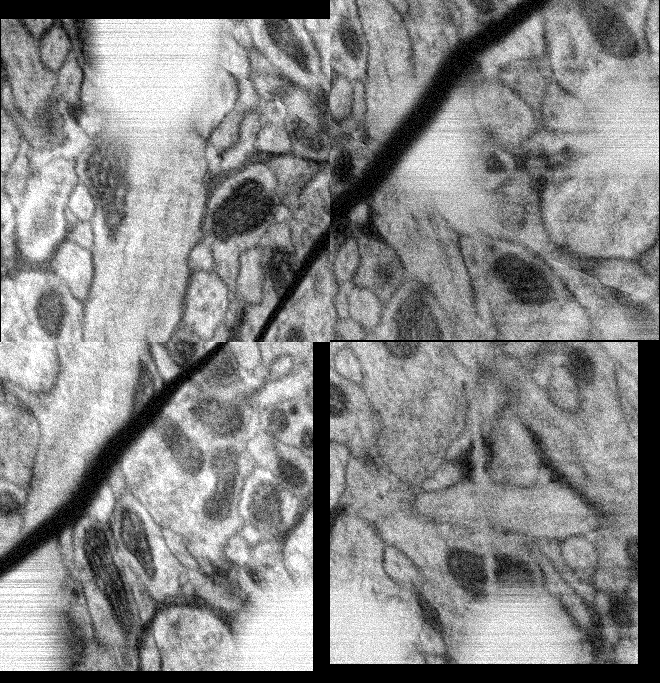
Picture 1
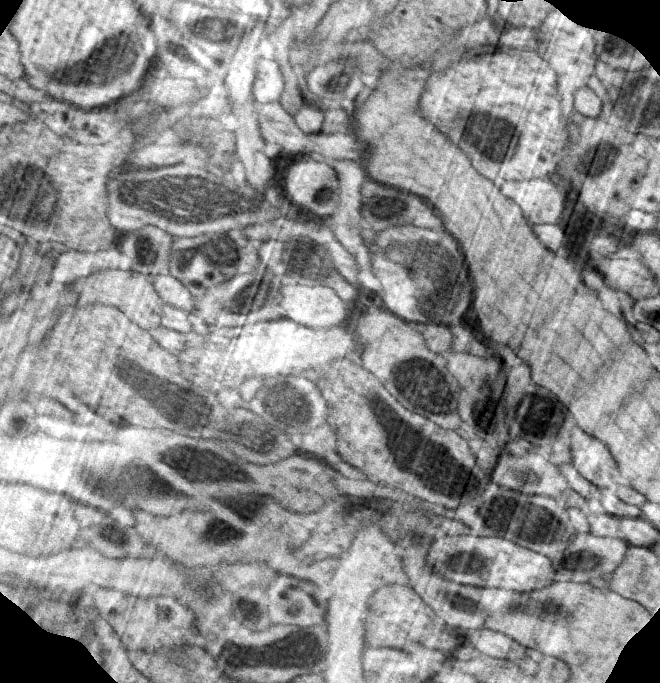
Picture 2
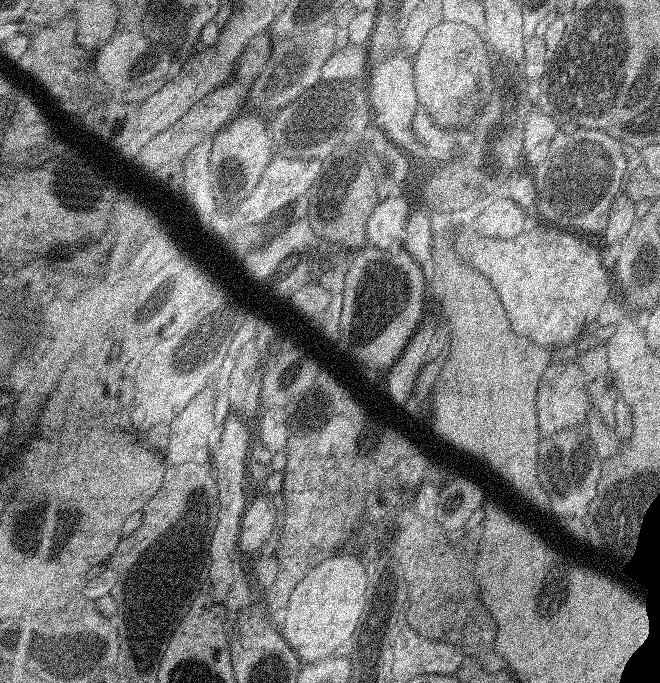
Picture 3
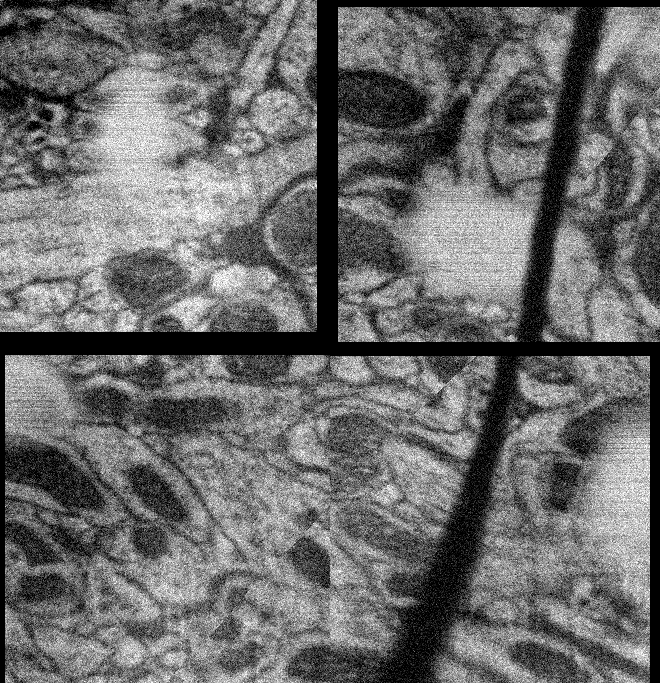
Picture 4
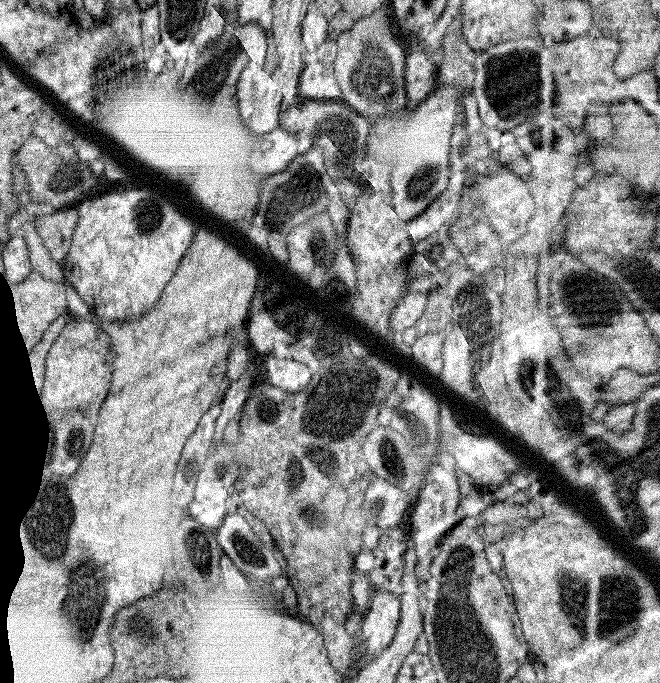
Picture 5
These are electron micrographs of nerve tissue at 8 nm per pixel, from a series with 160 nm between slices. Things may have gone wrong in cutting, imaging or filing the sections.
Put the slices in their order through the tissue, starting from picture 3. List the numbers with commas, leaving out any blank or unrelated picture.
3, 5, 1, 2, 4

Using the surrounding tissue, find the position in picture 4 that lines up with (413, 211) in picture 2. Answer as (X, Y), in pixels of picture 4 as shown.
(382, 206)

